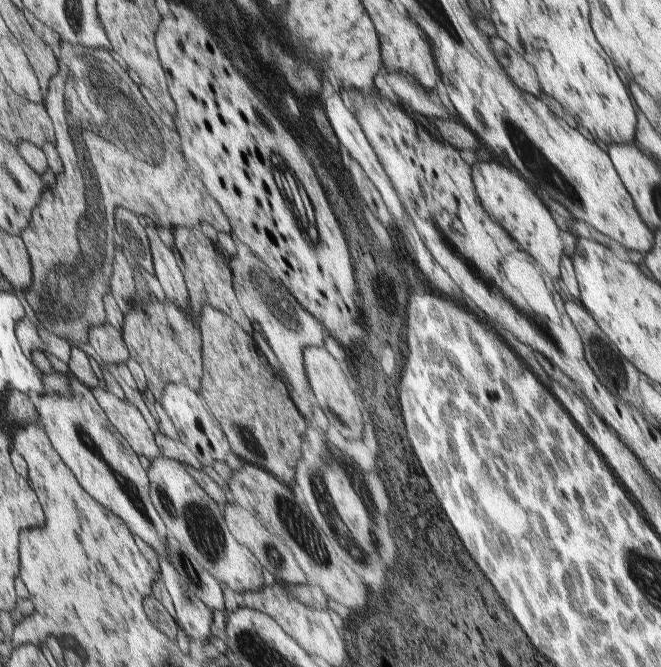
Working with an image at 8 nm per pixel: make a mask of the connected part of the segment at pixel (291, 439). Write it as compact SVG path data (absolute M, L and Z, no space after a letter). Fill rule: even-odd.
M208 304L202 310L202 322L204 322L206 376L204 377L204 390L201 393L207 406L220 419L230 439L233 452L242 461L255 464L258 468L273 474L285 485L294 488L297 481L297 467L302 459L300 436L306 432L306 422L298 414L282 380L274 374L274 370L266 362L266 358L256 350L252 338L250 338L250 346L248 346L248 340L244 338L248 334L244 332L244 328L235 318Z

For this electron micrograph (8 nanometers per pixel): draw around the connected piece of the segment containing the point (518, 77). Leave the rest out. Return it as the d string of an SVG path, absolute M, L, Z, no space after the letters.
M497 34L492 39L492 50L496 50L496 55L507 68L507 74L511 76L516 86L522 87L524 91L536 97L540 96L542 88L540 88L534 66L528 63L515 47Z

